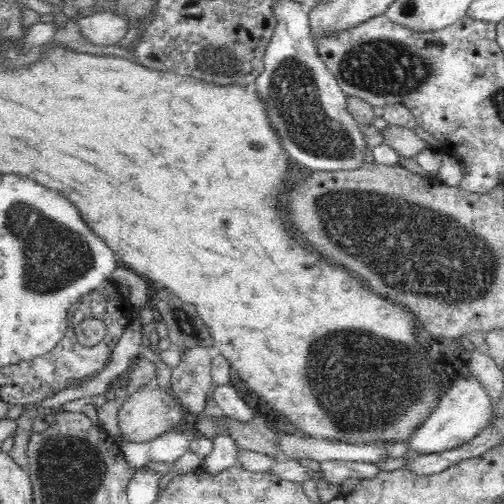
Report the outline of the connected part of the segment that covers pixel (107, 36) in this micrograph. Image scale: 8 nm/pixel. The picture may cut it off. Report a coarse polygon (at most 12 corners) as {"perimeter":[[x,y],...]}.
{"perimeter":[[110,11],[78,17],[80,34],[98,46],[116,45],[128,19]]}

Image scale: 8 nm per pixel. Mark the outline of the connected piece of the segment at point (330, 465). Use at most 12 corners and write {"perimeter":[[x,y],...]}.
{"perimeter":[[324,460],[323,479],[341,485],[348,478],[372,478],[377,464]]}

